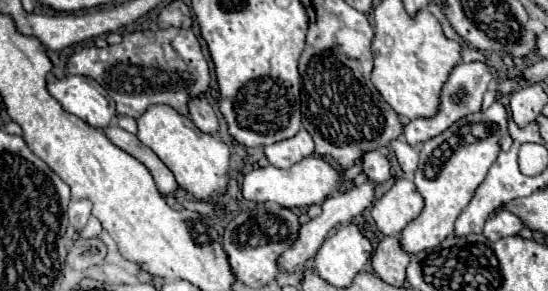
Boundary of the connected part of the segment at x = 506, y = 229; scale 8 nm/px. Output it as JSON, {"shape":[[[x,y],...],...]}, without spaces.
{"shape":[[[502,210],[500,214],[496,214],[494,218],[488,218],[484,224],[484,236],[488,240],[500,240],[504,236],[516,236],[520,230],[524,228],[524,224],[520,222],[518,216],[514,216],[512,212]]]}

